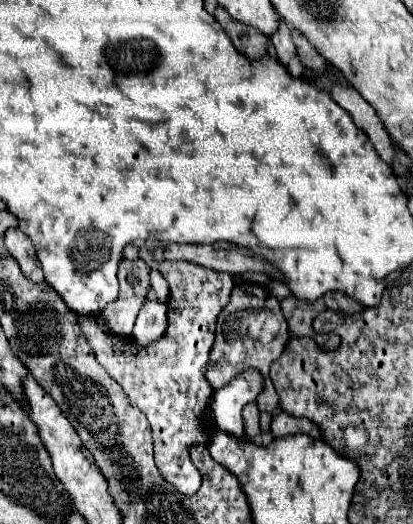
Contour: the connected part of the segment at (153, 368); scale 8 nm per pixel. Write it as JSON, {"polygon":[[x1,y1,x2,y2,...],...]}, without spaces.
{"polygon":[[163,261,159,271,171,287,171,299,167,303,169,327,153,345,139,347,133,339,111,335,97,325,97,317,79,319,97,361,123,385,131,403,145,411,155,439,155,465,161,477,183,495,195,495,201,487,201,475,189,459,189,447,209,443,201,415,211,403,213,389,205,379,205,371,215,339,217,315,229,303,233,277,187,261]]}

